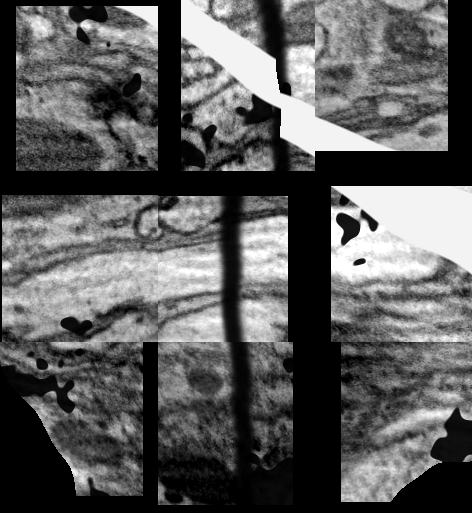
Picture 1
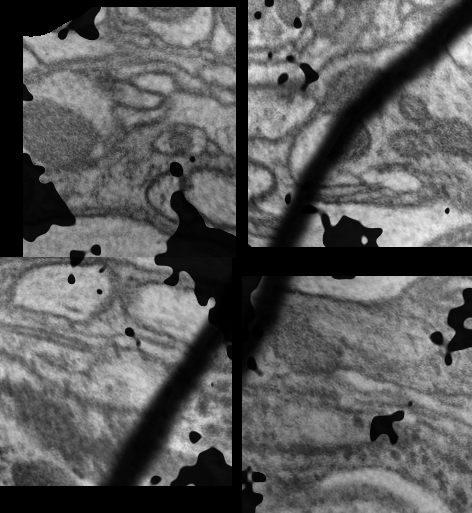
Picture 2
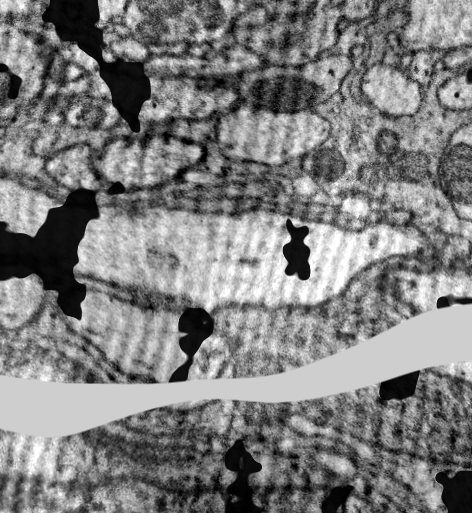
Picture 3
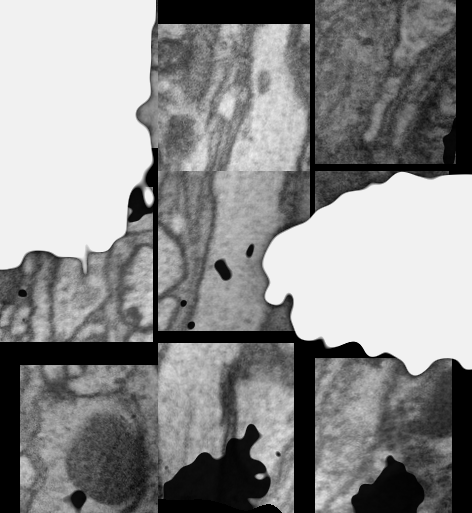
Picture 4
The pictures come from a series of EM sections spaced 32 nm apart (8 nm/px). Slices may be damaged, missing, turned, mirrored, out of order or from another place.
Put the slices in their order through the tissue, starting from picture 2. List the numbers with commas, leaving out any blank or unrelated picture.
2, 3, 4, 1

